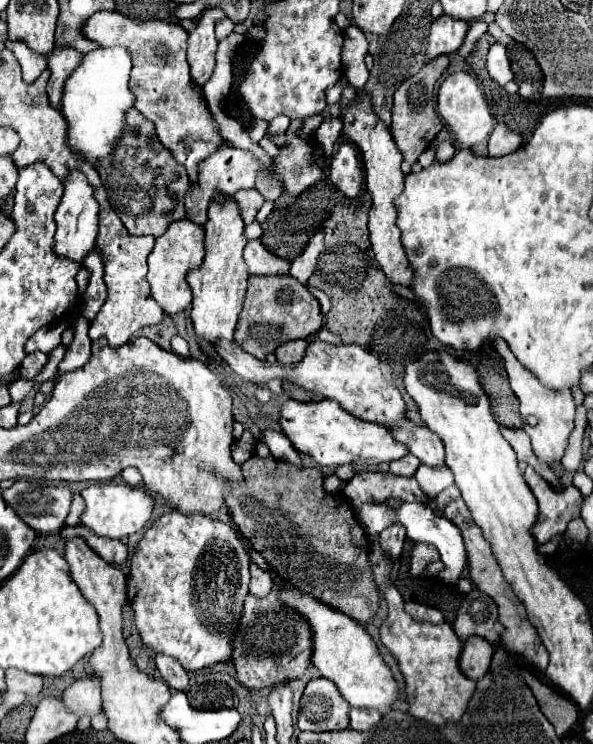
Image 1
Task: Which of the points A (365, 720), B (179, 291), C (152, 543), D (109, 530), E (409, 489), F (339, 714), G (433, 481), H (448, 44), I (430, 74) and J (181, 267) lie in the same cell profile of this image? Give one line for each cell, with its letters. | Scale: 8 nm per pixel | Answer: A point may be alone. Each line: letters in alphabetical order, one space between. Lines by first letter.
A
B J
C
D
E
F
G
H
I

